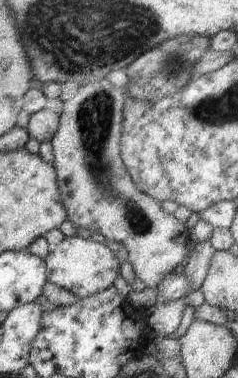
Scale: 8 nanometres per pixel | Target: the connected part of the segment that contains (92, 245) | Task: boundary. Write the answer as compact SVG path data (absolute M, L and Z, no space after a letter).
M81 236L65 237L56 248L44 259L47 270L47 281L57 287L71 291L79 299L95 295L98 291L109 289L119 277L120 263L107 246L93 238Z

